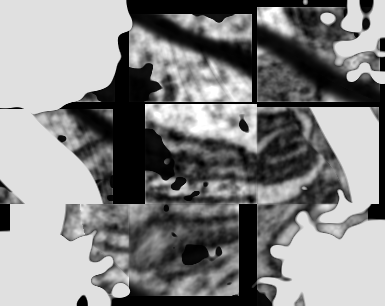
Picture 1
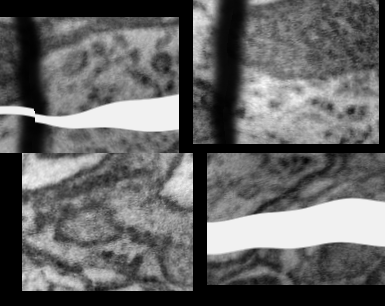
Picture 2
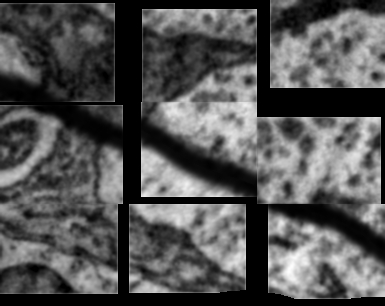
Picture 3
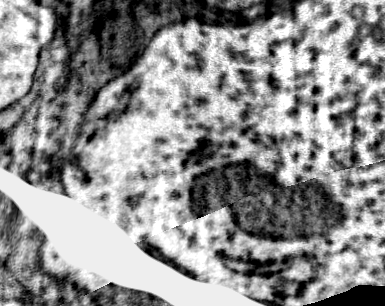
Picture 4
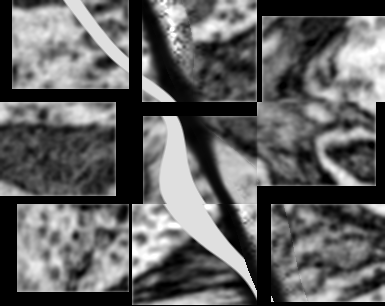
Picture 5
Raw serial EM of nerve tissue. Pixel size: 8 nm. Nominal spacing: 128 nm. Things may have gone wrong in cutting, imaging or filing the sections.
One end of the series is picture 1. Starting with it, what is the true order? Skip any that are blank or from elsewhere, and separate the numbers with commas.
1, 2, 5, 3, 4

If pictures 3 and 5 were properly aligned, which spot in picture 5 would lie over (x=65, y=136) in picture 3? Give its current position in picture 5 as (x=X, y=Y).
(x=326, y=163)

